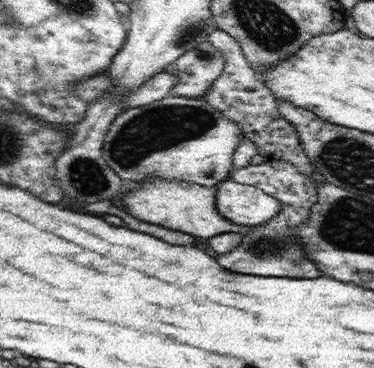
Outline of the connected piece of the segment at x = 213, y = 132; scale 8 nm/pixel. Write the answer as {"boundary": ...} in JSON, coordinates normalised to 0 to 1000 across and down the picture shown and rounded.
{"boundary":[[[455,253],[433,272],[332,296],[286,356],[273,418],[291,454],[340,497],[337,505],[377,505],[377,516],[340,522],[340,533],[326,538],[340,554],[340,576],[350,576],[361,592],[551,649],[599,630],[636,630],[650,641],[674,617],[628,609],[586,582],[575,508],[612,484],[623,465],[620,429],[650,372],[642,337],[623,332],[623,323],[612,326],[591,299],[559,285],[548,258],[495,266]]]}

